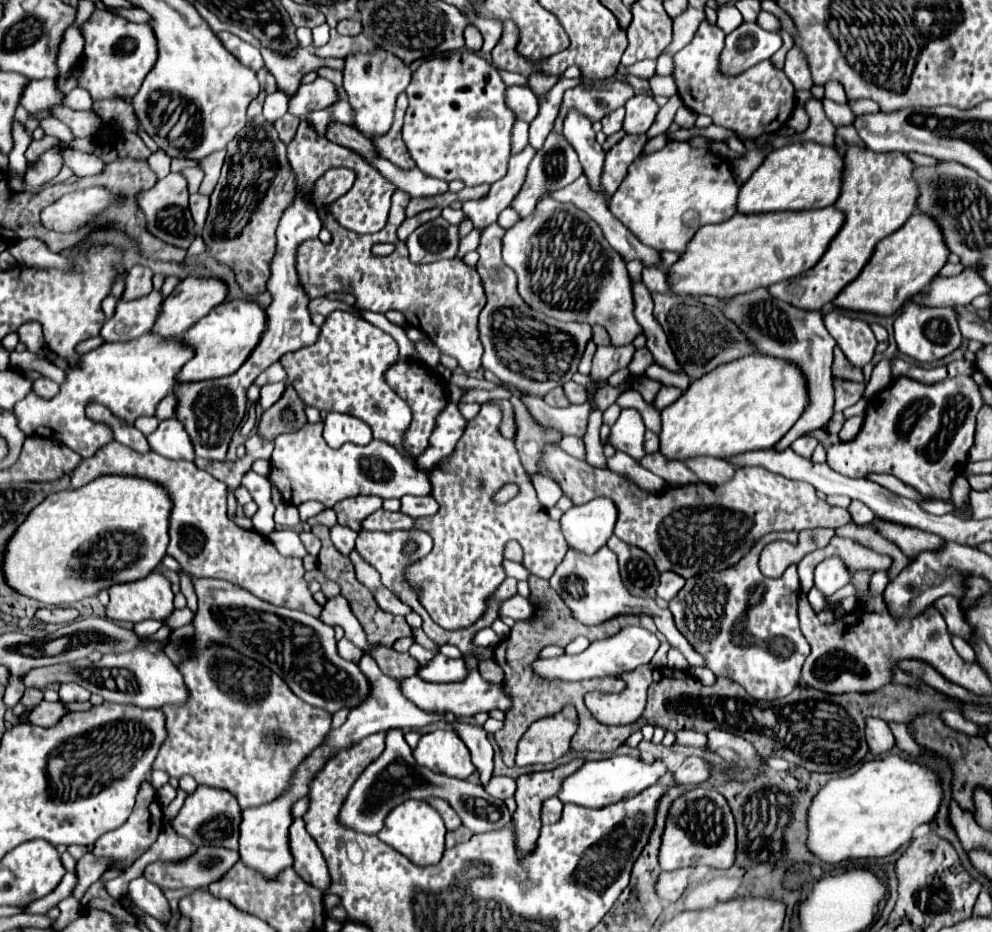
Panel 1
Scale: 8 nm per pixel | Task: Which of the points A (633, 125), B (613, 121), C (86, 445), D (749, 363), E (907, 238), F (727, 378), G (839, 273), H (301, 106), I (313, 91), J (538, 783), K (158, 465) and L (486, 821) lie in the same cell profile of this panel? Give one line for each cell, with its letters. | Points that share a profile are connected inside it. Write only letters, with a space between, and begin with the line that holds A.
A
B
C
D F
E
G
H I
J
K
L

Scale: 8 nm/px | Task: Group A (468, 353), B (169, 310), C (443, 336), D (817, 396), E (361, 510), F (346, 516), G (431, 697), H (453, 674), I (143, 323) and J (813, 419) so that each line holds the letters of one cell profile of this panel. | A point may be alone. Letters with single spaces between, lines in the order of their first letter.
A C
B
D J
E F
G
H
I

